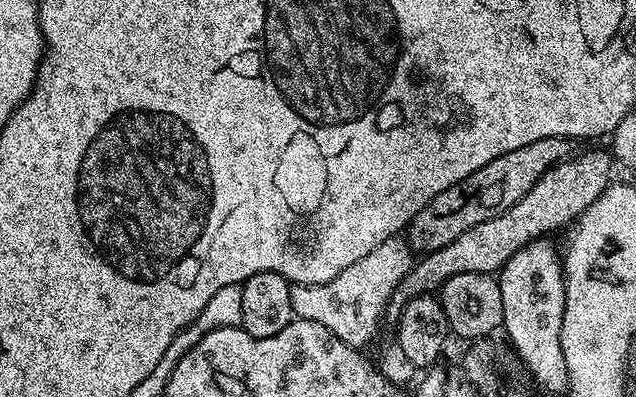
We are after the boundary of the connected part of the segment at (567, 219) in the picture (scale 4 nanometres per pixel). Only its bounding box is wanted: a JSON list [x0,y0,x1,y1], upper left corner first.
[384,148,612,319]

